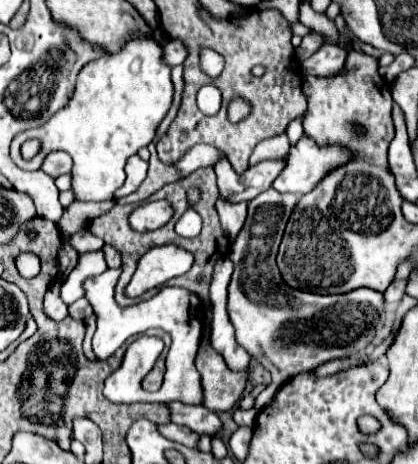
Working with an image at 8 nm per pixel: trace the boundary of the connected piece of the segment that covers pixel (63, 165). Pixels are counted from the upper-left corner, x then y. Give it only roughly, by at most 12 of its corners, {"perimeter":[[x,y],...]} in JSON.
{"perimeter":[[62,151],[48,154],[42,170],[54,178],[68,174],[73,161]]}

